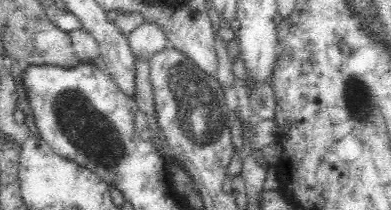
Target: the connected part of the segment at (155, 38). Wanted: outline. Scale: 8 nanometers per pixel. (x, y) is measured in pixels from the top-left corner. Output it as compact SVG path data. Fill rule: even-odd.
M147 21L132 31L127 40L135 57L146 61L149 61L154 53L162 51L169 44L163 29L160 29L158 24L154 25Z

